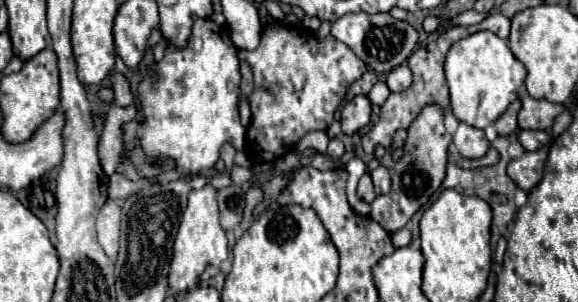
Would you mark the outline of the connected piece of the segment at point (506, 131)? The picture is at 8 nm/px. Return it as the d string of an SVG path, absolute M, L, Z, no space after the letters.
M516 99L508 109L506 113L496 121L496 129L498 129L498 135L510 135L514 131L518 131L518 123L516 123L516 117L518 117L518 111L520 111L520 99Z

